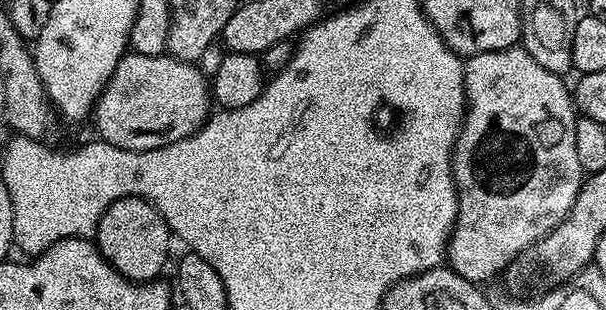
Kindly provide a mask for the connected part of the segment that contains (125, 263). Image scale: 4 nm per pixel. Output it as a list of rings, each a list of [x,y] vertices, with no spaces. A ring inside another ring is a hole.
[[[124,196],[105,211],[97,223],[95,243],[103,258],[120,276],[129,280],[148,282],[158,279],[169,256],[171,233],[165,219],[146,200],[137,196]]]

